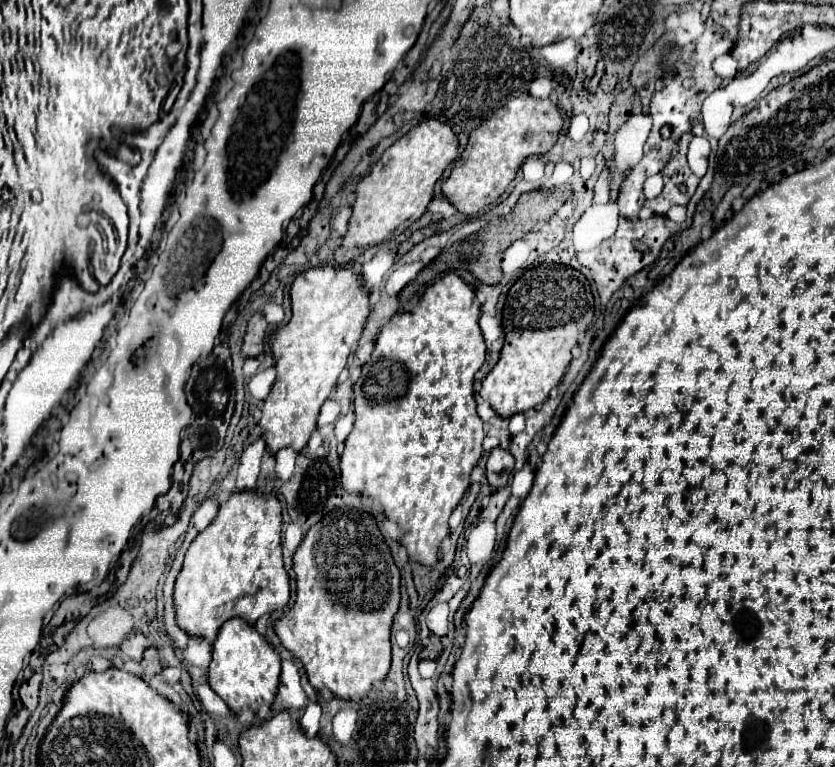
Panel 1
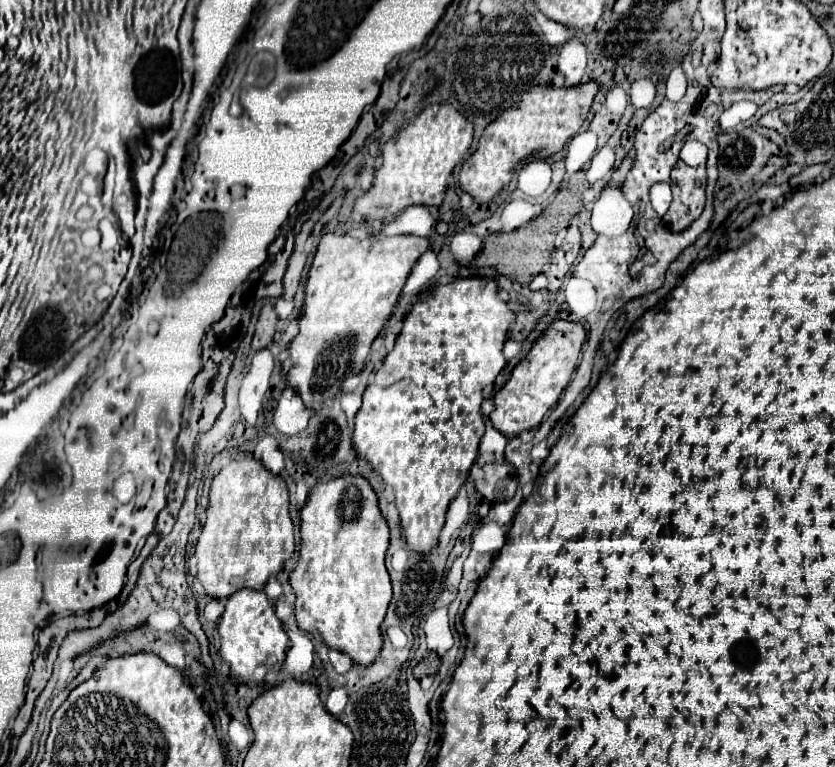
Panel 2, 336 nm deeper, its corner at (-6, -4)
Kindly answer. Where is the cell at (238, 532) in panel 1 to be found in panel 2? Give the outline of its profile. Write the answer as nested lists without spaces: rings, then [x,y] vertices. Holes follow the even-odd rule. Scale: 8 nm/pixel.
[[[245,456],[221,468],[221,472],[211,482],[209,498],[211,498],[211,504],[207,508],[207,520],[203,524],[201,536],[195,546],[197,580],[201,582],[205,594],[215,600],[225,600],[241,588],[263,590],[267,580],[279,574],[287,558],[291,558],[295,552],[293,524],[289,518],[289,494],[283,478],[273,476],[253,456]]]

